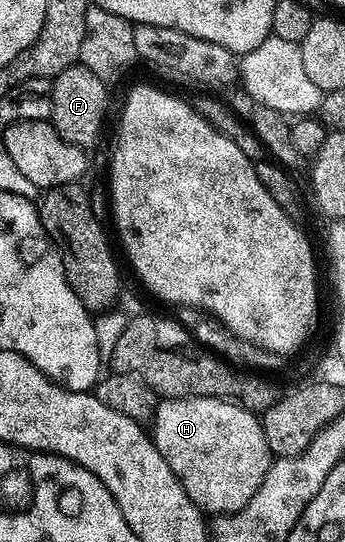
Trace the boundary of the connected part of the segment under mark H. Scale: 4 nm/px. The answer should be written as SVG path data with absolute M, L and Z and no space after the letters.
M208 396L163 398L156 403L154 424L155 449L161 458L165 458L169 470L173 470L188 498L204 513L230 514L242 510L253 494L257 494L265 474L271 468L273 453L269 442L265 442L262 419L256 413L242 408L238 402Z

